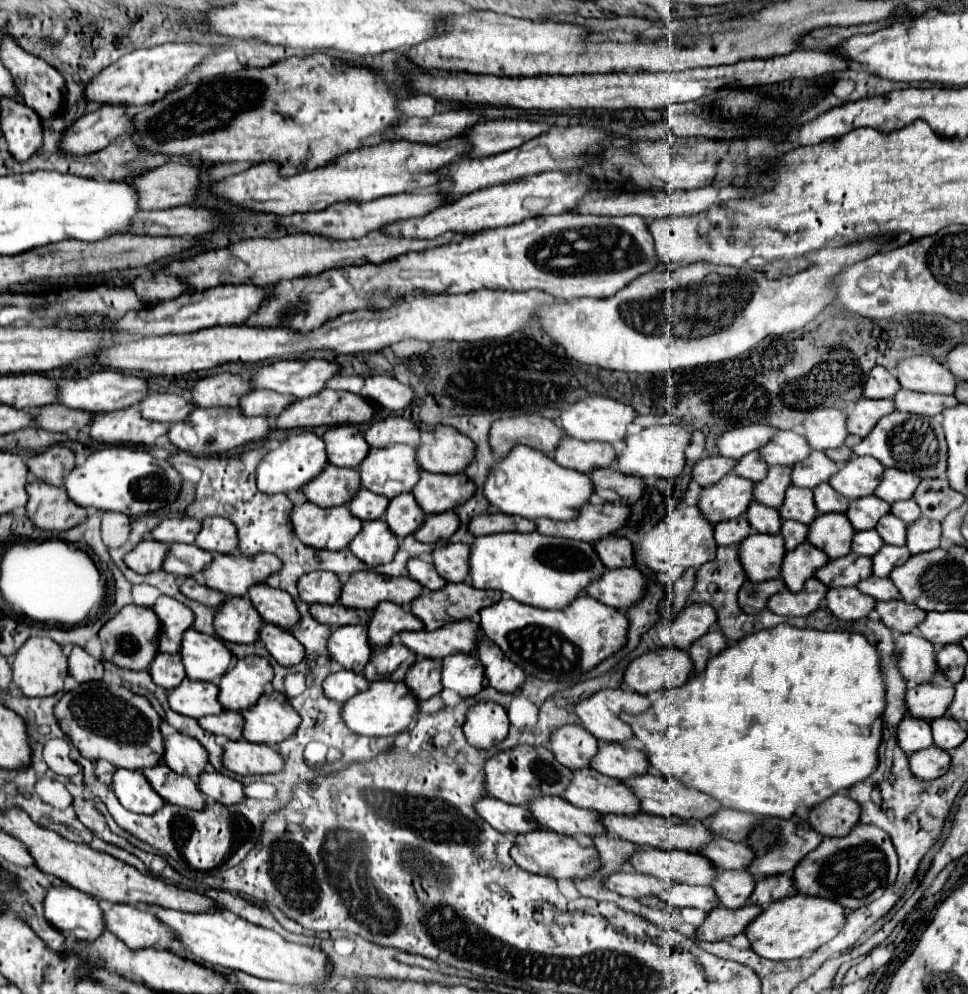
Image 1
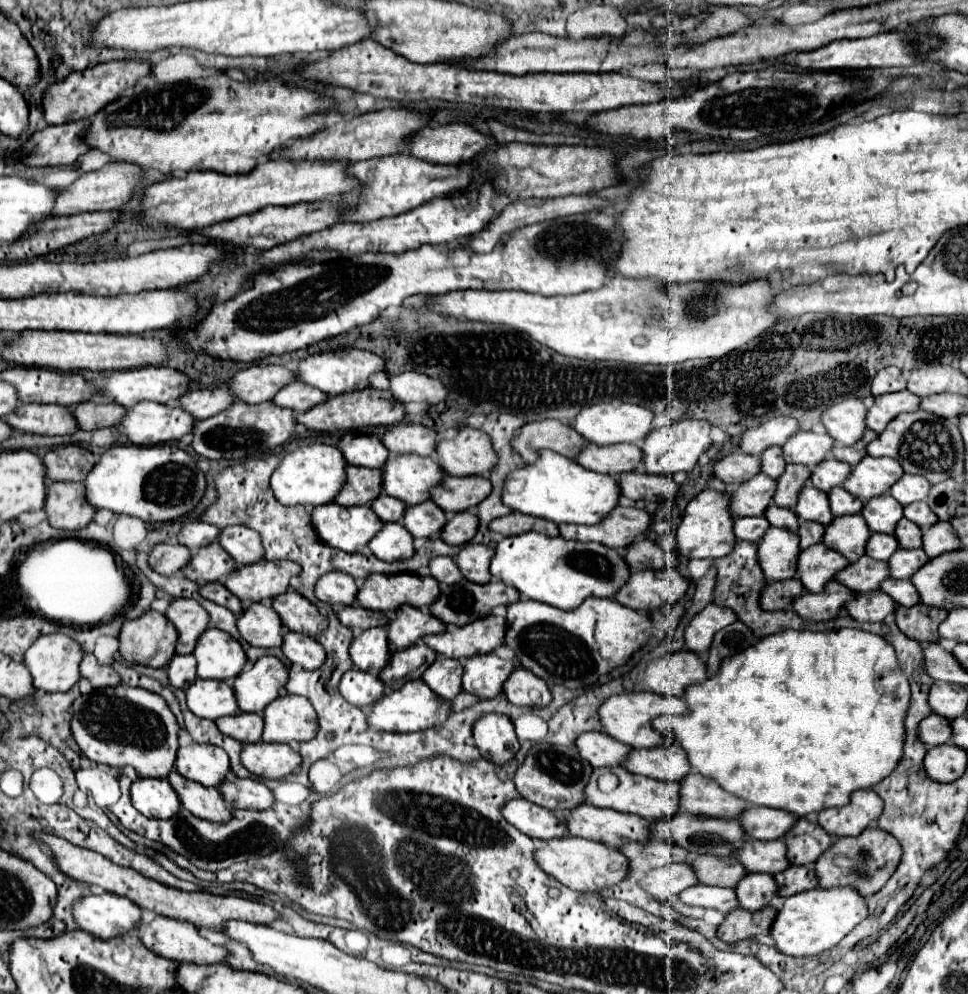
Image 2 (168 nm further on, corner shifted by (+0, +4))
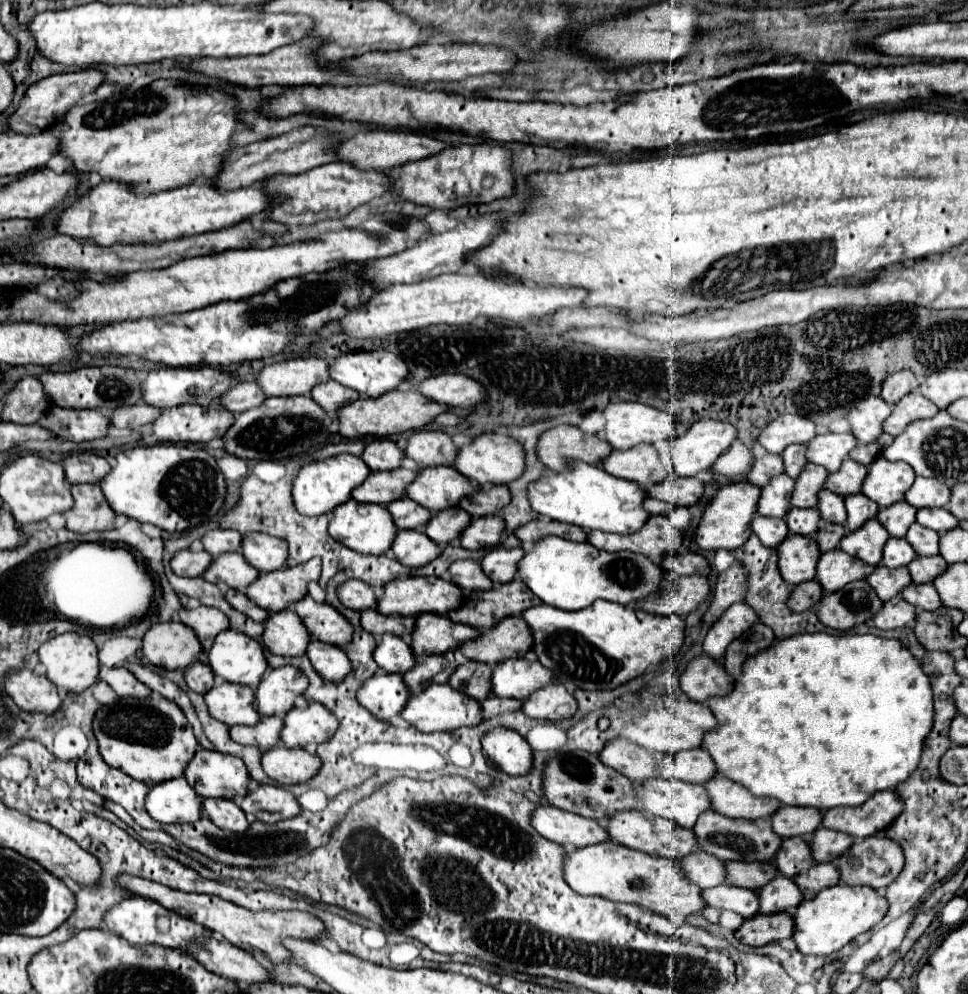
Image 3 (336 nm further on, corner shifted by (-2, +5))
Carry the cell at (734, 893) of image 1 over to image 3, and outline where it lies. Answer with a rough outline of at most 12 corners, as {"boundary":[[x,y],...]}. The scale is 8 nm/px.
{"boundary":[[777,874],[757,890],[759,912],[791,912],[803,900],[791,878]]}

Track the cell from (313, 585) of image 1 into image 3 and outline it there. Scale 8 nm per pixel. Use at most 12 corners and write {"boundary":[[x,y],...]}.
{"boundary":[[363,580],[337,586],[337,598],[351,610],[373,608],[377,602]]}

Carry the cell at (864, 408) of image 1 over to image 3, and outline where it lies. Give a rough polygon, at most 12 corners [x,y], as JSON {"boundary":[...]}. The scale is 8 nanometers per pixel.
{"boundary":[[909,392],[883,422],[897,436],[917,420],[937,414],[937,406],[919,392]]}

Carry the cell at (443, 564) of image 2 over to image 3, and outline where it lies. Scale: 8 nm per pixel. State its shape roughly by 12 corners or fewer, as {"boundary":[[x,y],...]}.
{"boundary":[[457,560],[451,580],[465,590],[489,590],[479,562]]}

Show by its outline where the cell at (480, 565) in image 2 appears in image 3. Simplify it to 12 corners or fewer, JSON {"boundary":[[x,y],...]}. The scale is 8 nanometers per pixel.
{"boundary":[[495,546],[481,558],[493,584],[511,582],[521,548]]}

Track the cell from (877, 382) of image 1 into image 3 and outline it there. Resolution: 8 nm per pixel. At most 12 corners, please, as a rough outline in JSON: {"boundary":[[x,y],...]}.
{"boundary":[[911,370],[885,378],[881,398],[895,404],[917,390],[919,380]]}

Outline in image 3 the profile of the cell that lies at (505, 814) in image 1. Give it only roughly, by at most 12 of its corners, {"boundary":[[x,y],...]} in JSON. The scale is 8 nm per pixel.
{"boundary":[[555,806],[529,820],[541,836],[569,848],[609,840],[595,820]]}

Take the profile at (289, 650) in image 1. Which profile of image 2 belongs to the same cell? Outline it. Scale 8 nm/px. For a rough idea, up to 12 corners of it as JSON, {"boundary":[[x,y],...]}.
{"boundary":[[285,633],[281,649],[293,665],[319,669],[323,645],[301,633]]}

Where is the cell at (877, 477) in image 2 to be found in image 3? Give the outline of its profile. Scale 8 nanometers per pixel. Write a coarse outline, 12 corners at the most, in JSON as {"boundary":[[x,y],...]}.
{"boundary":[[877,456],[861,492],[885,508],[913,484],[907,462]]}

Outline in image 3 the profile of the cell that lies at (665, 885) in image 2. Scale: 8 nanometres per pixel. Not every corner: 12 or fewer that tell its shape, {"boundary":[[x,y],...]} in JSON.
{"boundary":[[701,852],[679,860],[699,888],[725,882],[721,860]]}

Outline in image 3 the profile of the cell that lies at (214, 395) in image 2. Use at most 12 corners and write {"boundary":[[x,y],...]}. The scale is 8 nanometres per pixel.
{"boundary":[[255,382],[231,386],[219,406],[237,414],[265,400]]}

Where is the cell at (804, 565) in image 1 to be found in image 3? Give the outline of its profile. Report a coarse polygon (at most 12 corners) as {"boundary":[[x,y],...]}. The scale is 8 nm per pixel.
{"boundary":[[835,548],[817,562],[817,582],[837,592],[863,580],[873,566]]}

